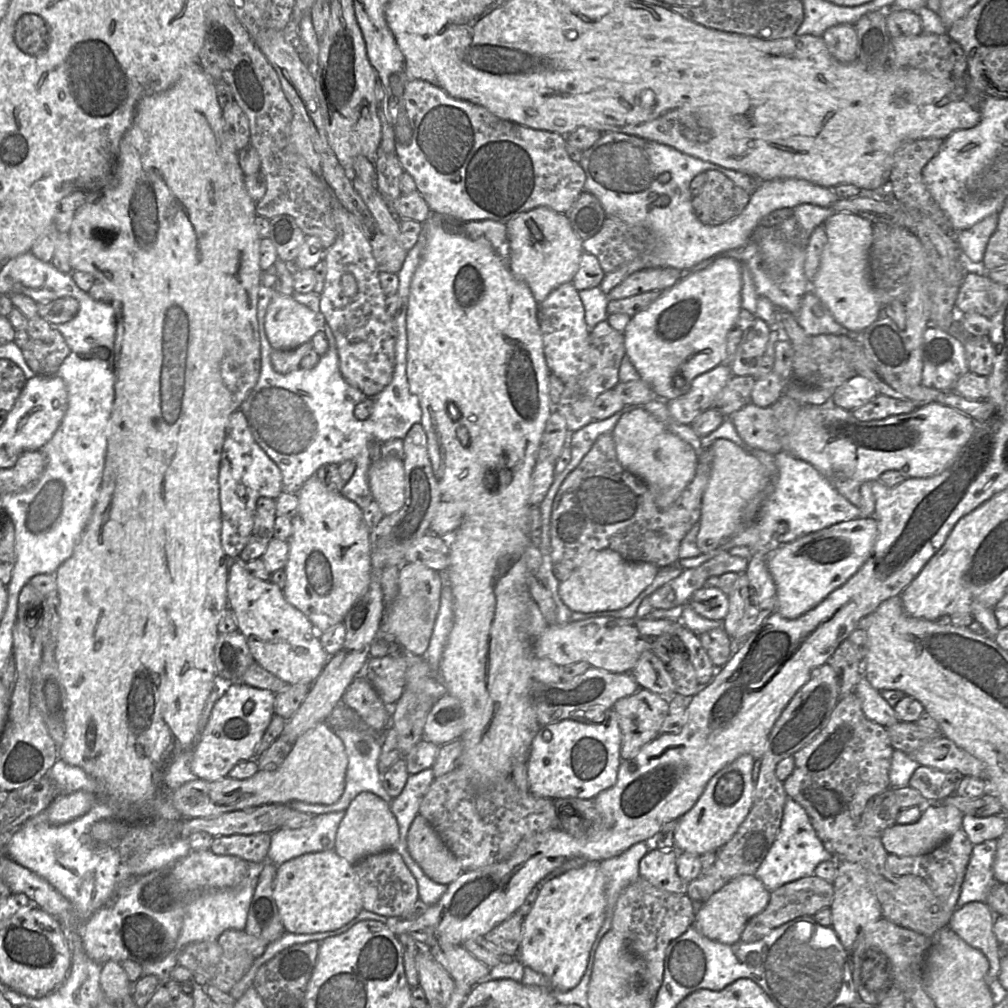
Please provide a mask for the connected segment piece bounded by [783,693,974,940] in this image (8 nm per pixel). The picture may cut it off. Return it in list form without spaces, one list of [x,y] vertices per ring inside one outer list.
[[[852,693],[838,702],[826,727],[806,747],[793,755],[794,769],[783,782],[784,790],[788,798],[806,811],[817,837],[836,862],[854,862],[863,867],[870,888],[879,901],[882,917],[933,940],[943,928],[949,926],[952,914],[957,909],[974,845],[960,830],[927,854],[898,857],[887,853],[880,838],[859,834],[858,826],[868,802],[890,789],[892,755],[893,747],[887,728],[868,720],[857,695]]]

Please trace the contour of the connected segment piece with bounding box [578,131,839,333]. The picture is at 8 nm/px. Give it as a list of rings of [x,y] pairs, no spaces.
[[[609,131],[581,153],[580,165],[586,174],[585,191],[592,193],[601,203],[607,216],[621,219],[628,224],[652,228],[657,233],[657,247],[628,264],[607,273],[597,287],[579,292],[583,303],[585,322],[591,330],[607,319],[607,294],[635,271],[651,267],[675,267],[689,271],[701,261],[732,249],[743,249],[752,239],[760,221],[772,211],[794,208],[809,203],[831,208],[839,199],[832,188],[798,178],[773,179],[761,182],[751,194],[745,209],[735,218],[719,225],[703,224],[693,209],[690,184],[693,178],[708,170],[727,176],[726,168],[683,153],[669,145],[636,135]]]

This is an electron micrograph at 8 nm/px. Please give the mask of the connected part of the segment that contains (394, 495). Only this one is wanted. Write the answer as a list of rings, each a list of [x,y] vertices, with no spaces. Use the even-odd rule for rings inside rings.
[[[382,457],[373,461],[368,471],[369,486],[374,500],[384,515],[398,511],[405,502],[405,473],[403,460]]]

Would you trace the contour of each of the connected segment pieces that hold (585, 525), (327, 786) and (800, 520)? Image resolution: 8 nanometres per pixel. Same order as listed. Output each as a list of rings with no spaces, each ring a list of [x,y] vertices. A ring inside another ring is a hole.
[[[612,433],[600,435],[579,465],[563,481],[552,504],[549,534],[553,573],[558,581],[566,580],[592,552],[606,548],[618,552],[627,561],[649,562],[659,569],[676,564],[682,539],[700,519],[702,497],[710,478],[712,461],[712,447],[702,450],[692,481],[672,505],[660,509],[648,485],[619,463]]]
[[[321,722],[298,737],[292,750],[276,770],[259,770],[252,777],[243,780],[225,777],[218,781],[206,781],[198,778],[172,790],[170,800],[173,807],[186,818],[217,816],[265,804],[288,805],[292,801],[330,805],[335,803],[344,791],[347,764],[348,756],[343,741],[325,722]]]
[[[786,451],[776,454],[775,461],[778,467],[779,479],[775,490],[762,503],[758,512],[755,521],[757,541],[750,548],[752,555],[770,549],[772,546],[791,543],[807,534],[859,518],[859,509],[840,495],[830,482],[811,464]],[[782,521],[787,523],[788,530],[785,534],[775,535],[776,526]]]

